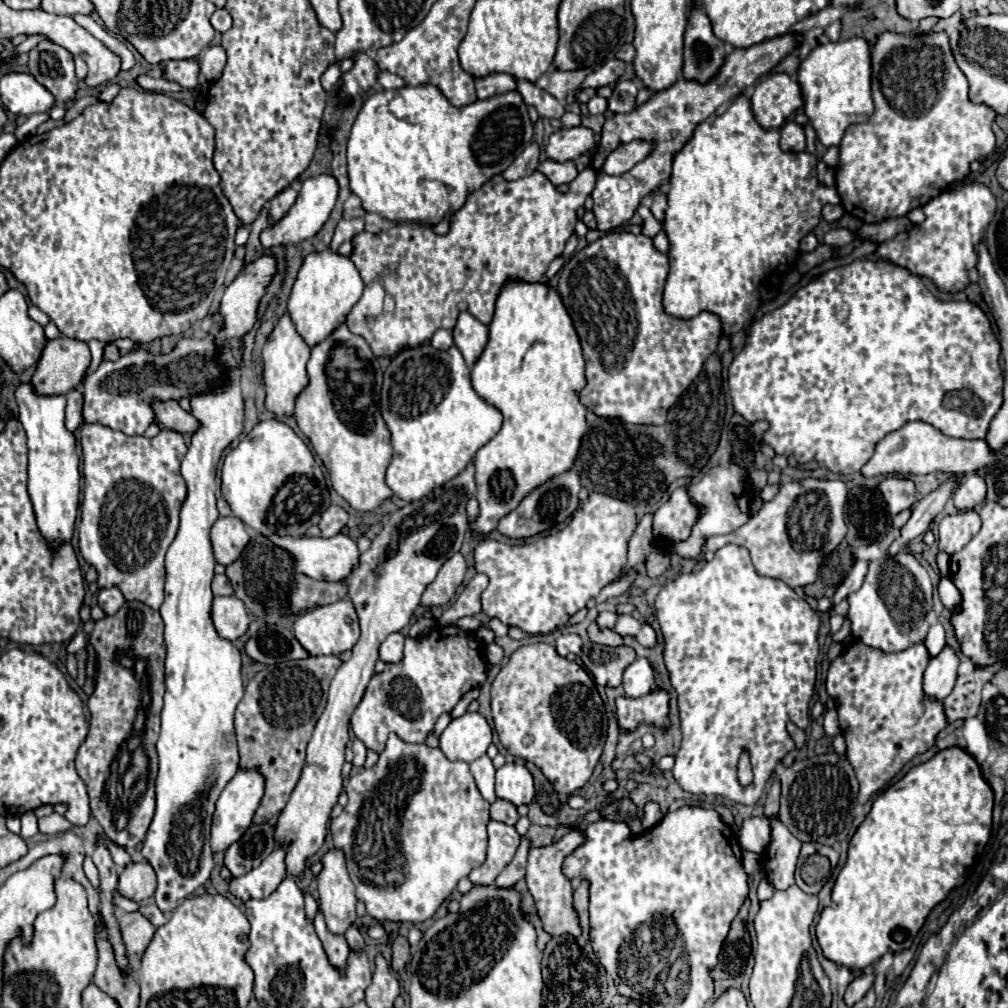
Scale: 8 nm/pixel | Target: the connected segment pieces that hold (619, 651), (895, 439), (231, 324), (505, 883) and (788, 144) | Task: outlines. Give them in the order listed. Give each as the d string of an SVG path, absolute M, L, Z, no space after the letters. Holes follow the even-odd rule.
M585 643L579 659L583 667L593 675L597 685L619 687L623 671L635 661L635 651L631 647L605 647L597 643Z
M913 421L903 425L901 429L889 433L883 441L879 441L873 457L863 465L861 475L863 477L879 477L879 475L927 475L927 473L935 473L935 471L943 471L943 473L985 473L991 471L993 475L997 475L993 469L987 469L989 465L997 463L997 455L989 449L989 445L983 439L977 441L967 441L967 439L953 439L943 435L941 431L937 431L933 425L921 423L921 421Z
M259 255L253 263L247 263L243 271L239 271L239 275L227 285L219 307L219 311L225 315L225 327L215 335L215 345L221 351L219 363L225 367L225 379L229 379L229 385L199 397L191 397L191 415L201 423L201 427L197 433L193 433L189 451L181 463L181 475L187 481L187 499L181 507L181 525L177 537L165 557L165 601L159 613L165 623L167 659L163 695L165 705L161 711L161 735L157 739L157 809L141 849L143 857L157 873L153 901L163 915L171 915L171 911L183 899L187 899L187 895L193 895L209 879L213 869L209 829L215 801L239 767L233 715L237 703L243 697L241 653L231 641L217 635L211 621L211 579L215 555L211 549L209 531L211 525L219 519L215 505L217 465L223 449L241 433L243 425L239 365L233 359L231 341L241 339L253 327L259 301L273 275L275 259L271 255ZM183 799L191 799L191 803L185 805Z
M521 837L521 845L519 845L513 861L499 873L499 877L495 879L495 885L499 885L499 887L513 887L525 875L529 849L531 849L531 841L527 837Z
M787 121L781 127L781 149L783 151L805 151L803 127L795 121Z

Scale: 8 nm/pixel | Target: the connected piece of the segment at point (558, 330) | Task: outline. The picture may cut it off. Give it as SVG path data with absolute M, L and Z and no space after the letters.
M507 281L497 297L497 307L493 321L489 325L489 343L483 355L471 369L471 381L477 395L481 395L489 405L503 413L501 431L485 443L473 463L477 481L477 501L479 515L469 529L477 535L489 535L497 523L541 483L569 471L575 463L581 437L587 433L587 409L579 401L579 391L585 387L585 359L581 355L579 337L573 323L561 303L561 297L547 283L523 283Z

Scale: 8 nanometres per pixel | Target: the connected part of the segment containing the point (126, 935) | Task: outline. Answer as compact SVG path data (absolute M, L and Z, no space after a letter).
M123 913L119 915L119 927L123 935L123 943L127 947L127 957L131 961L131 967L137 969L141 963L141 957L145 953L145 947L153 939L155 927L145 919L141 913Z

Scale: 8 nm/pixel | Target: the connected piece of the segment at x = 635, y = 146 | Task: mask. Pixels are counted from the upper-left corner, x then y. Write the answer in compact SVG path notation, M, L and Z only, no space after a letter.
M631 141L625 145L619 145L605 161L603 171L609 175L623 175L627 173L635 163L645 159L651 153L651 143L647 141Z

